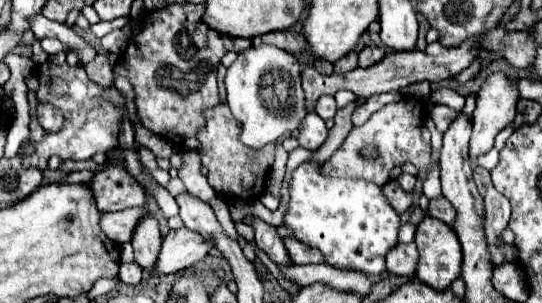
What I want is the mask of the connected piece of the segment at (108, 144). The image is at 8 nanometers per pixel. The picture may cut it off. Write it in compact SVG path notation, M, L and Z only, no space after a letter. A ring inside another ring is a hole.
M47 63L41 65L41 75L39 75L39 91L37 99L41 103L51 103L53 107L59 107L65 121L63 127L55 133L45 131L43 141L33 141L35 151L31 155L23 155L21 163L25 169L37 167L45 171L49 157L59 155L61 159L71 159L71 161L85 161L91 159L95 153L109 153L109 149L117 147L117 133L121 125L121 109L115 105L107 103L101 97L101 85L93 83L85 69L81 65L53 65Z

